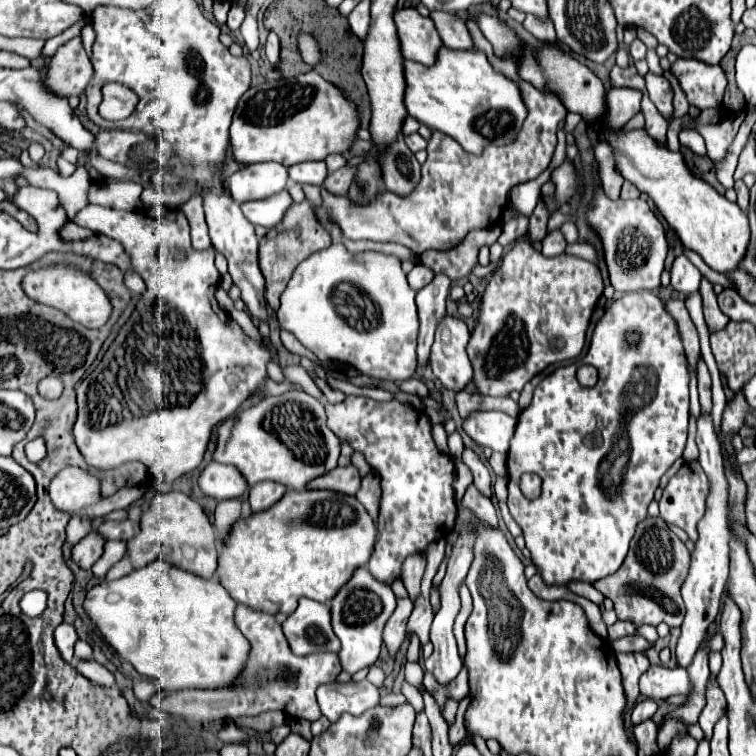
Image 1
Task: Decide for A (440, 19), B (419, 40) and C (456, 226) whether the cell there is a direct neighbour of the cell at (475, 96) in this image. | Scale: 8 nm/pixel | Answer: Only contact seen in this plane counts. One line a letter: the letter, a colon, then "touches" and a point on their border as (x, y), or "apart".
A: touches (456, 48)
B: touches (425, 64)
C: touches (523, 104)

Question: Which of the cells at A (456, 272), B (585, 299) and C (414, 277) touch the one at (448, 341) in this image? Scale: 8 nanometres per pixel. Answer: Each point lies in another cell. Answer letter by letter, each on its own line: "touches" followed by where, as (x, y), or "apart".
A: apart
B: touches (469, 357)
C: apart

